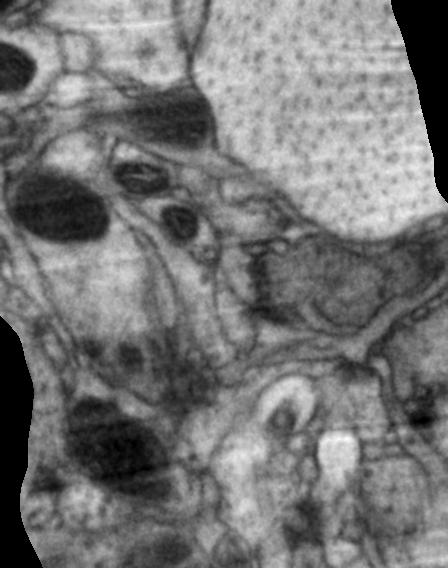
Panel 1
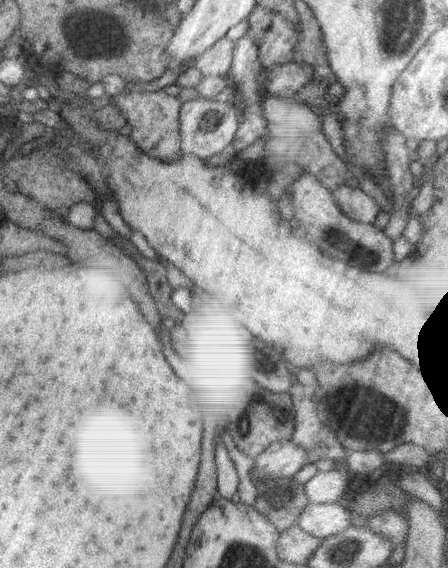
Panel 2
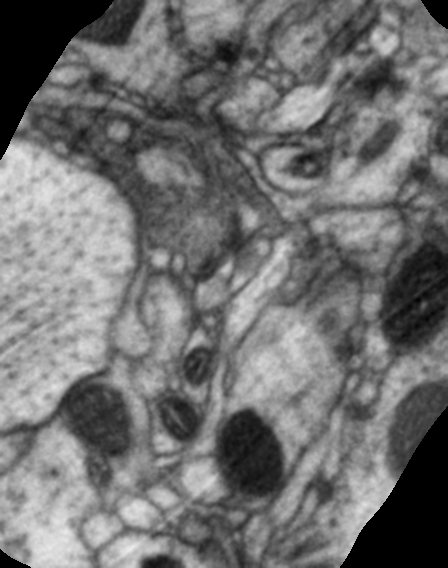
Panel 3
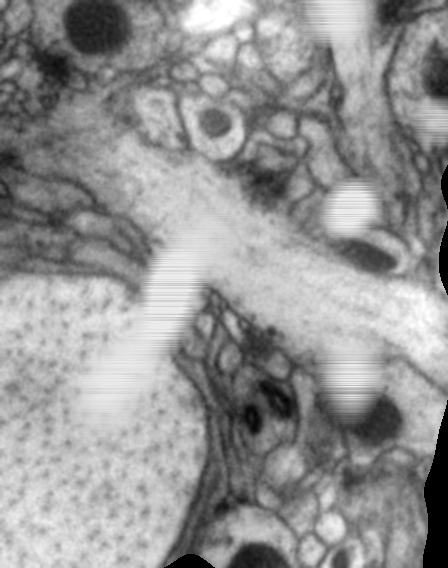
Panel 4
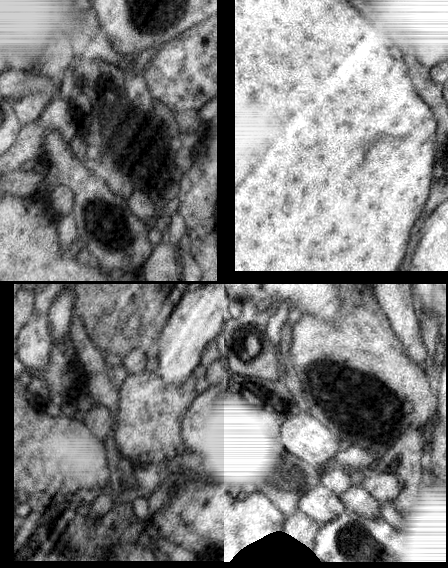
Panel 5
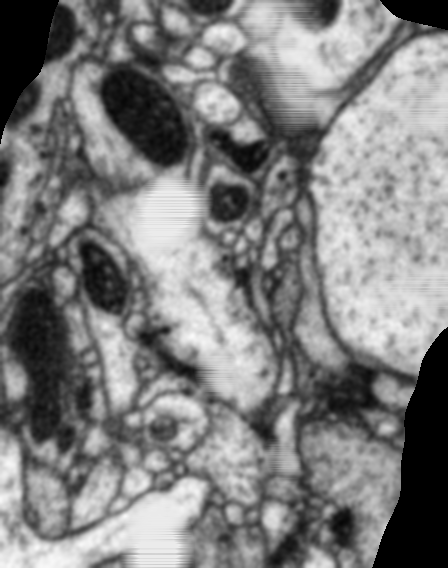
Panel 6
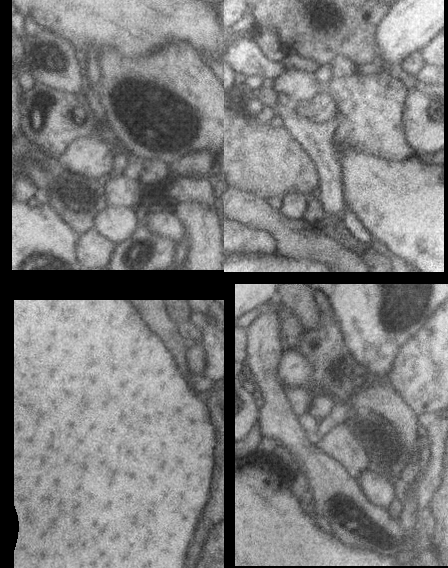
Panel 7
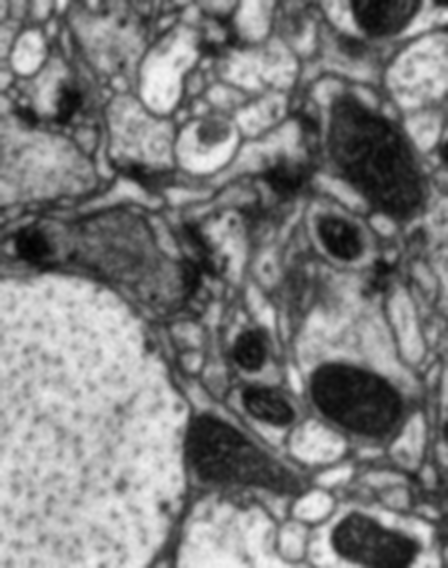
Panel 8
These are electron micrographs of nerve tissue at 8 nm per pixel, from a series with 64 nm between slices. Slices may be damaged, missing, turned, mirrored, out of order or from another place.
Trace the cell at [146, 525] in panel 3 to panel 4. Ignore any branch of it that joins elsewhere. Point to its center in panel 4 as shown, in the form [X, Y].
[332, 528]

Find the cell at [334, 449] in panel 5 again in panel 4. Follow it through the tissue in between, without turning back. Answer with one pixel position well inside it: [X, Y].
[287, 465]

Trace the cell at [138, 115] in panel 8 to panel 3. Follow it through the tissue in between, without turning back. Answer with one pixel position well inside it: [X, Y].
[250, 96]

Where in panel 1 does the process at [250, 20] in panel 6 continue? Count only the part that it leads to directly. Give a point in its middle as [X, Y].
[76, 52]

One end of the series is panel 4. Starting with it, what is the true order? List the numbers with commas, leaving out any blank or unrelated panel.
4, 2, 7, 6, 5, 8, 1, 3

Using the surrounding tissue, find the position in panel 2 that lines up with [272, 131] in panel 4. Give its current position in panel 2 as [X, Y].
[262, 118]

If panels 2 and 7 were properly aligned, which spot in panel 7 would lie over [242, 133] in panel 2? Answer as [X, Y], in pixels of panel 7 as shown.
[265, 420]

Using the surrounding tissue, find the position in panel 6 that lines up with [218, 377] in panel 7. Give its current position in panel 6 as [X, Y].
[281, 209]

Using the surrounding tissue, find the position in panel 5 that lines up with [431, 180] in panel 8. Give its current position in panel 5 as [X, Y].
[191, 168]

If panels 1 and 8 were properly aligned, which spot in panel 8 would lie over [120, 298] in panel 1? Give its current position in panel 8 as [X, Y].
[330, 301]

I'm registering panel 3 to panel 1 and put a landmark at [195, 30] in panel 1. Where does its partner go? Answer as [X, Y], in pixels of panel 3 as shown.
[10, 439]

